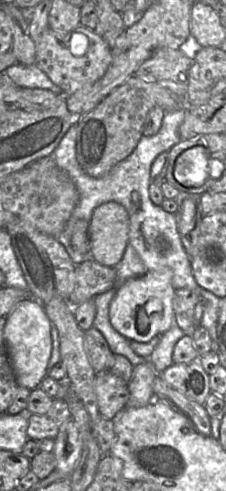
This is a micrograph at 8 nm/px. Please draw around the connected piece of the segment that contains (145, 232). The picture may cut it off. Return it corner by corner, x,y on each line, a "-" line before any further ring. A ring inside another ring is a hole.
186,108
166,112
159,131
153,136
142,136
134,150
124,160
116,164
110,172
100,178
94,178
86,174
80,167
76,158
77,128
73,125
61,139
52,156
57,166
65,172
75,184
79,193
79,202
70,219
67,221
63,232
57,240
65,247
72,261
78,265
91,259
90,254
80,254
71,246
71,236
75,223
84,219
90,223
94,210
107,202
117,202
124,206
129,218
128,243
137,251
148,271
169,267
173,272
172,286
177,289
190,289
199,292
199,287
191,268
191,262
186,253
180,235
177,231
176,216
166,212
161,206
155,205
149,194
151,184
151,167
155,158
169,151
182,139
179,128
185,118

